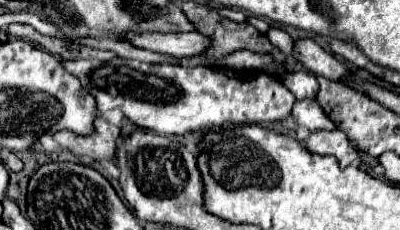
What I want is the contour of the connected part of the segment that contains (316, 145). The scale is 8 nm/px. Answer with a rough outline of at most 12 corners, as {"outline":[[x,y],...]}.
{"outline":[[314,132],[304,140],[314,154],[342,166],[362,160],[344,132]]}

